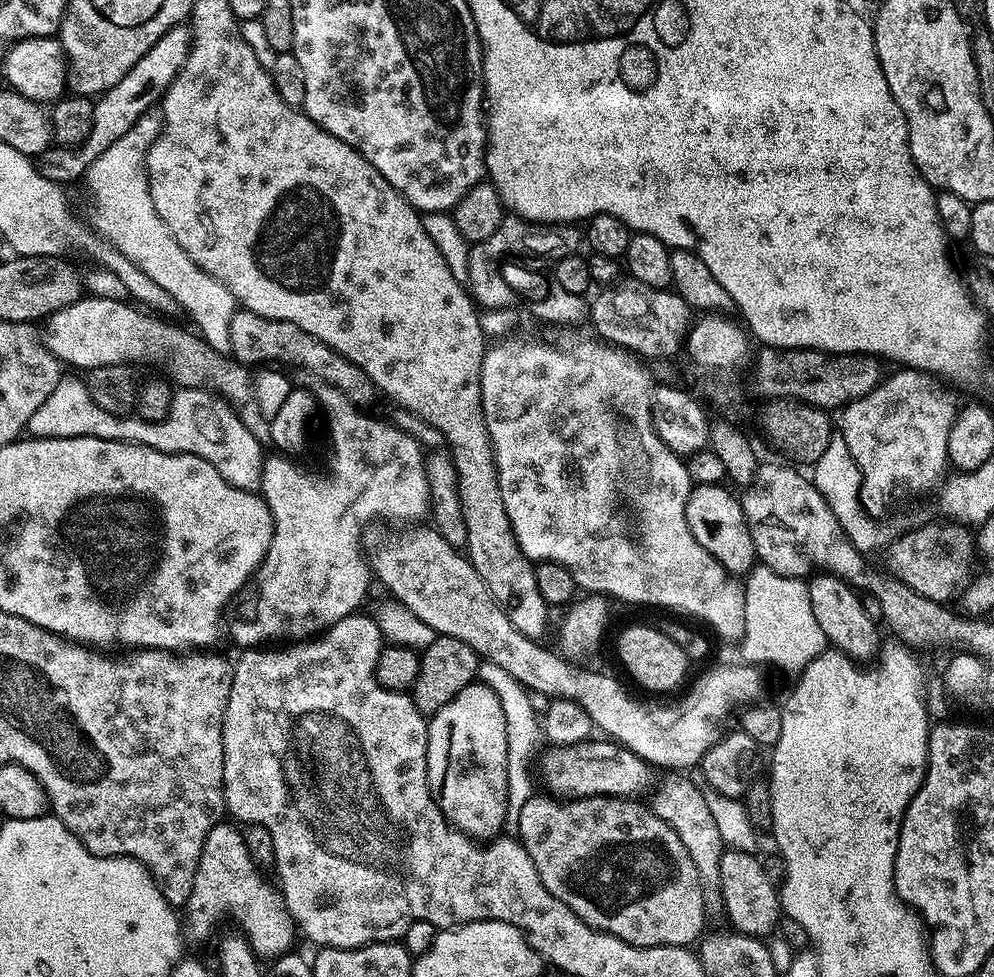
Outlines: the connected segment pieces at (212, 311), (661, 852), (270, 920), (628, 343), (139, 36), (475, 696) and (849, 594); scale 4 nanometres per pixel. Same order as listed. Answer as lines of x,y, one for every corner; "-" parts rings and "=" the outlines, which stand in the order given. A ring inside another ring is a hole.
149,107
142,113
102,155
88,167
86,185
92,195
92,220
95,231
111,242
138,270
150,274
162,290
168,291
170,298
180,304
180,312
188,315
196,325
195,331
214,350
225,354
232,352
230,346
230,322
238,311
234,294
218,282
206,270
202,270
178,246
174,234
158,218
158,210
154,210
154,202
150,198
148,189
148,172
144,168
144,158
148,155
150,146
155,142
156,135
160,133
162,112
159,107
=
533,794
526,806
522,806
518,839
526,854
530,854
530,862
534,862
542,886
546,886
558,902
570,906
570,910
595,932
609,932
635,948
683,948
701,939
705,931
706,893
700,875
692,859
682,854
684,847
678,833
655,816
647,803
639,804
639,799
622,796
581,796
563,800
543,795
=
221,822
212,827
210,834
206,834
206,842
202,846
202,854
198,862
198,870
194,874
194,886
190,890
190,896
182,906
182,932
185,937
192,940
204,940
212,931
216,924
220,924
224,919
233,920
237,924
239,931
249,947
256,953
257,957
275,958
285,955
292,944
292,939
298,936
298,929
293,921
292,915
288,912
288,907
284,901
284,895
280,893
279,887
272,884
259,872
257,861
252,859
248,853
248,847
244,841
244,833
239,827
228,822
=
624,278
597,292
600,293
590,300
590,324
596,327
601,341
640,358
649,356
652,362
675,357
675,352
685,347
694,312
675,290
651,288
637,280
=
72,8
72,16
64,16
58,33
60,46
64,49
67,61
70,63
67,87
75,95
95,97
96,92
104,92
107,88
114,87
116,83
119,85
125,79
123,76
127,72
129,75
138,61
155,46
158,38
162,38
162,34
166,34
171,28
172,23
169,21
152,21
151,24
144,25
144,28
132,28
132,32
128,32
128,28
115,27
113,23
109,23
108,19
100,16
100,12
96,12
96,8
=
479,682
468,684
428,720
428,785
448,823
465,836
488,842
505,831
504,819
508,813
506,714
502,714
502,702
498,702
498,694
490,686
=
816,574
807,581
810,594
810,607
814,610
814,618
818,618
818,626
822,626
822,634
835,651
845,652
851,660
868,662
881,651
880,632
877,621
870,618
864,609
864,601
857,589
840,580
837,576

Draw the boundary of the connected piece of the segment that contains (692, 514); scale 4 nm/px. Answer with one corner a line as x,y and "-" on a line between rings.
723,483
719,484
697,484
688,495
686,502
686,526
690,526
690,534
698,538
699,544
711,554
726,571
733,576
740,578
752,571
757,563
756,551
754,550
754,538
750,538
750,526
744,517
744,511
740,505
739,499
724,489

